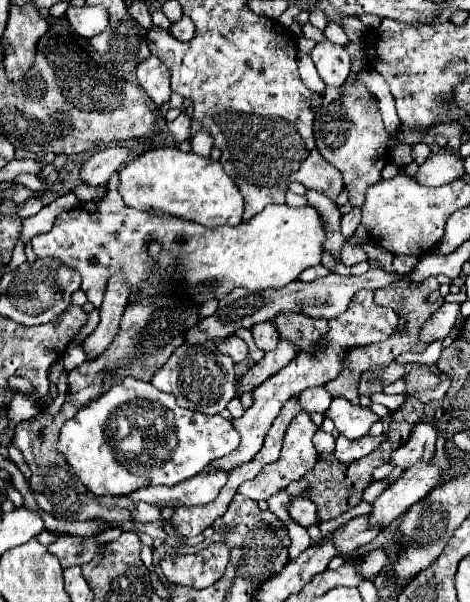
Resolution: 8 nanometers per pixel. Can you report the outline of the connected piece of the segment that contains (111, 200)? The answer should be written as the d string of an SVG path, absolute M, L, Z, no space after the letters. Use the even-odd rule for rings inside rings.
M114 173L108 181L108 192L98 203L91 201L83 202L82 208L89 212L118 212L126 207L121 195L118 193L117 187L119 183L119 173Z

